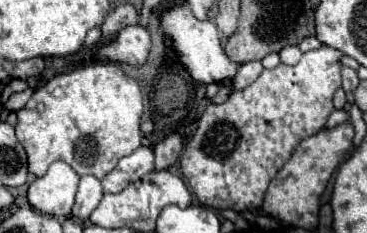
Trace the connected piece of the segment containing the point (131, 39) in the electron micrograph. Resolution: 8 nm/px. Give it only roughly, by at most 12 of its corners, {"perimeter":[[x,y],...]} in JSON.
{"perimeter":[[127,25],[96,59],[143,65],[151,47],[145,27]]}

